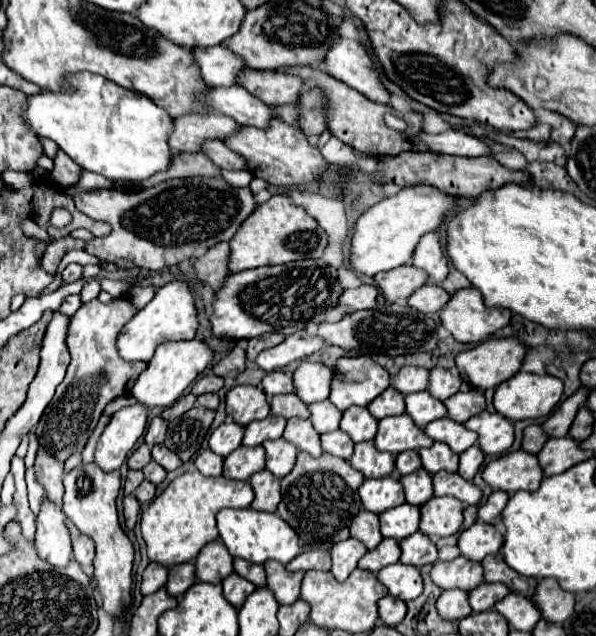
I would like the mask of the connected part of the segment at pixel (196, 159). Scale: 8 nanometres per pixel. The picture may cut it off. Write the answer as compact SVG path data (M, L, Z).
M200 152L194 154L172 154L172 166L168 166L164 172L154 174L152 178L138 182L142 188L148 186L156 186L164 180L172 180L172 178L192 178L192 176L220 176L220 170Z

